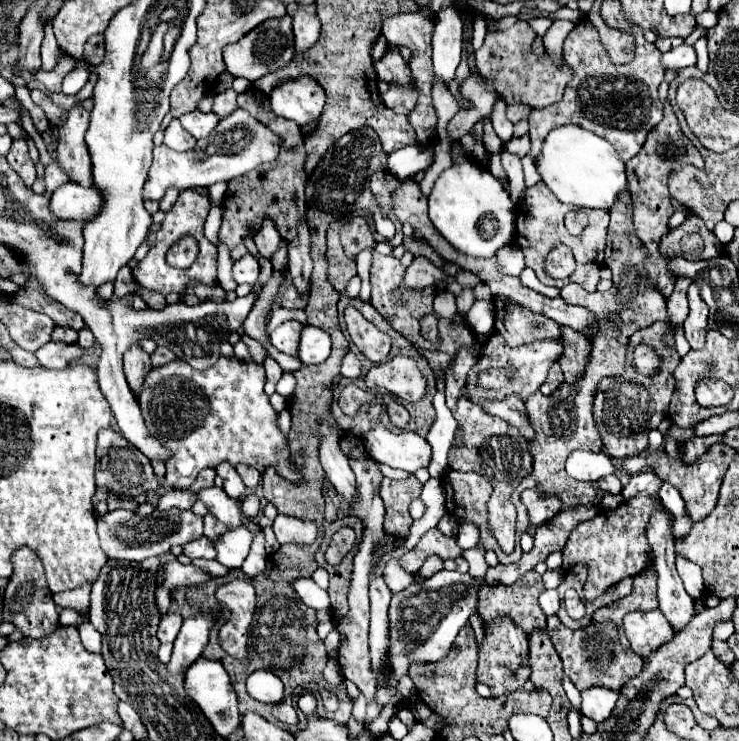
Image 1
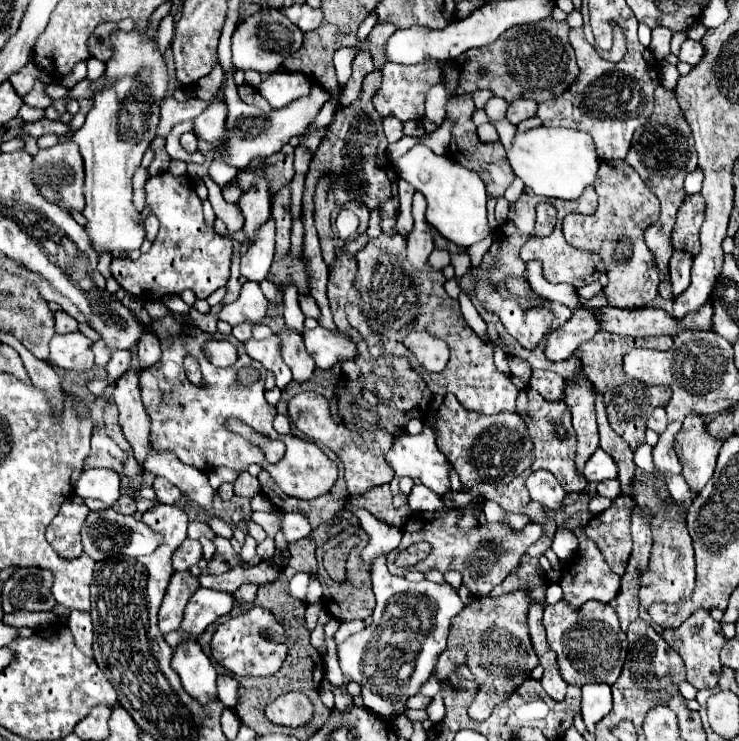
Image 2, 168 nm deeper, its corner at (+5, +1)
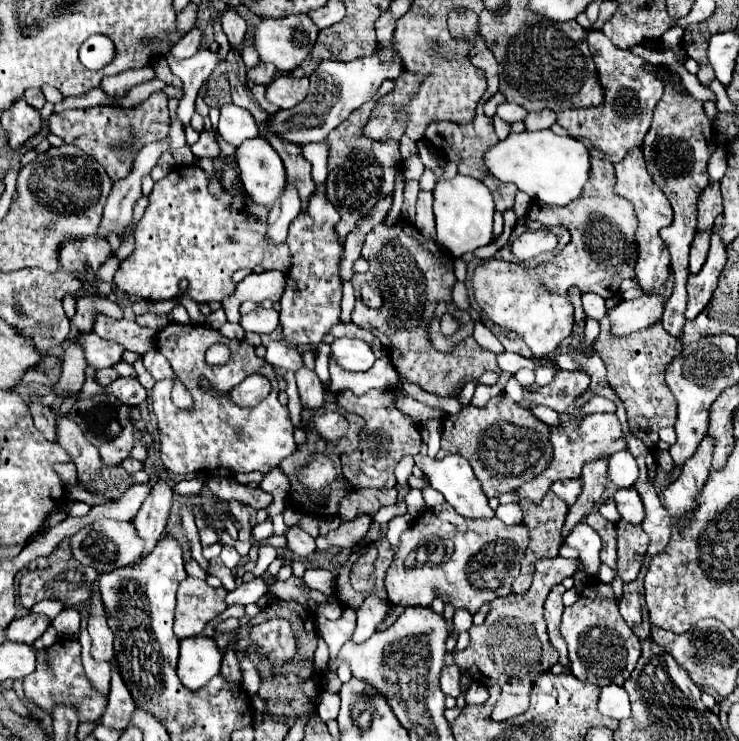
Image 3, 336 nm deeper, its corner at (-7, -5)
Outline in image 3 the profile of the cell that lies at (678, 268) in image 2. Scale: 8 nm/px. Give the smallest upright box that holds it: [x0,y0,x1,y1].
[690,228,712,274]

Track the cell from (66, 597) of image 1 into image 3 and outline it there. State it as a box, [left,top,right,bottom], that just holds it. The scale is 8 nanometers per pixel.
[80,628,110,696]

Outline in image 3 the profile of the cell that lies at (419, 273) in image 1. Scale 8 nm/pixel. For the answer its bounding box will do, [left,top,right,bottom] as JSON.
[414,190,436,238]

